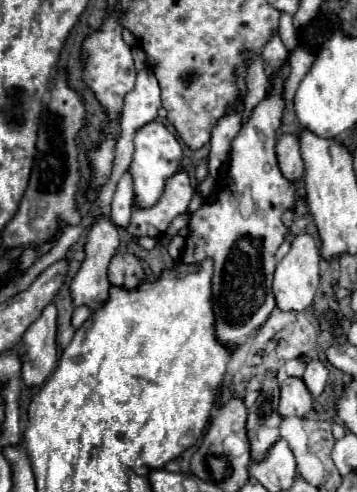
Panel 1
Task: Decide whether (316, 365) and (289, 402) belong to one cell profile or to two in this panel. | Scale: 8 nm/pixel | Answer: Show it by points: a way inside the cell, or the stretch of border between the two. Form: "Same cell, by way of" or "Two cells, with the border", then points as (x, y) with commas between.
Two cells, with the border (302, 378), (304, 380), (304, 383), (306, 383), (306, 387), (308, 387), (308, 389), (310, 390), (310, 393), (312, 393), (314, 399)

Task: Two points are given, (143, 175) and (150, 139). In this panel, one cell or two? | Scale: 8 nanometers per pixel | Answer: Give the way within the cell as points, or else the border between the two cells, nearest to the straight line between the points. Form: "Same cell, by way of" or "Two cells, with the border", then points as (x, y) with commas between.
Same cell, by way of (152, 159)

